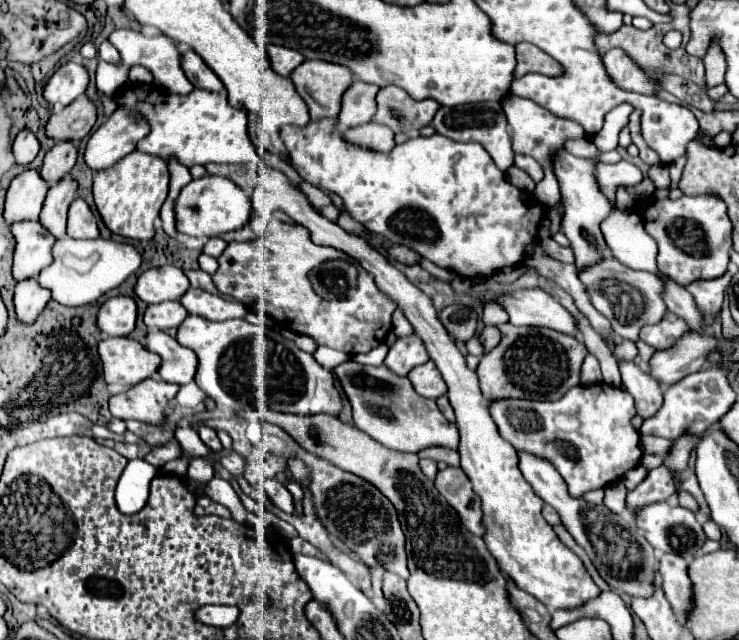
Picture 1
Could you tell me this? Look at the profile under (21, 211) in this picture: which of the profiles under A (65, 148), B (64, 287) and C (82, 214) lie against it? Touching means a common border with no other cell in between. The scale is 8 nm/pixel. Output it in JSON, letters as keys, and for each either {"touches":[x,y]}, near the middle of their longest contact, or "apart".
{"A":{"touches":[42,177]},"B":"apart","C":"apart"}

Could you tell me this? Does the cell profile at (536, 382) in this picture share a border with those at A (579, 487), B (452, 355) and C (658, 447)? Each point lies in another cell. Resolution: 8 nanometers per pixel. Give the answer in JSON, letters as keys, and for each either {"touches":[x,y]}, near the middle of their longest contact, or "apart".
{"A":{"touches":[534,400]},"B":{"touches":[480,388]},"C":"apart"}

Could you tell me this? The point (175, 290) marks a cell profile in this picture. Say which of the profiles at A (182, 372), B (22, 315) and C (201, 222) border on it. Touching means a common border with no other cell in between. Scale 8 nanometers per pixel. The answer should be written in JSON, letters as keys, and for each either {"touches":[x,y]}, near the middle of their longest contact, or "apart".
{"A":"apart","B":"apart","C":"apart"}

